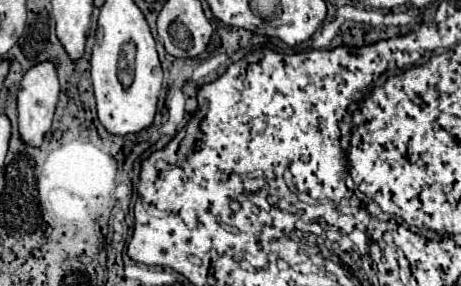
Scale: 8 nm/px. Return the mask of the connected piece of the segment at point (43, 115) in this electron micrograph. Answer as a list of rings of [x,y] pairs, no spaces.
[[[40,63],[34,65],[22,79],[20,89],[18,89],[18,135],[20,141],[28,147],[40,147],[44,141],[44,135],[50,131],[52,127],[52,119],[54,119],[54,109],[58,103],[58,75],[56,75],[56,67],[52,63]]]

